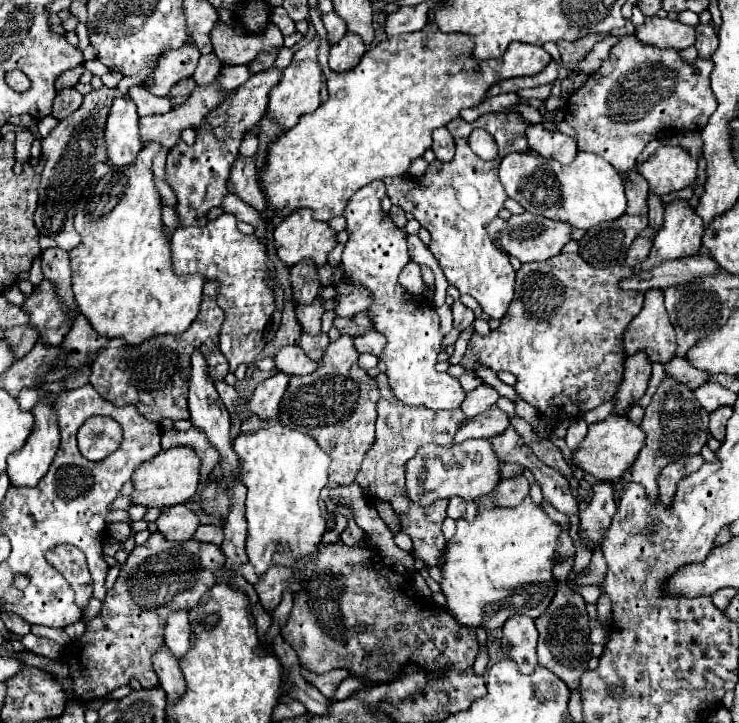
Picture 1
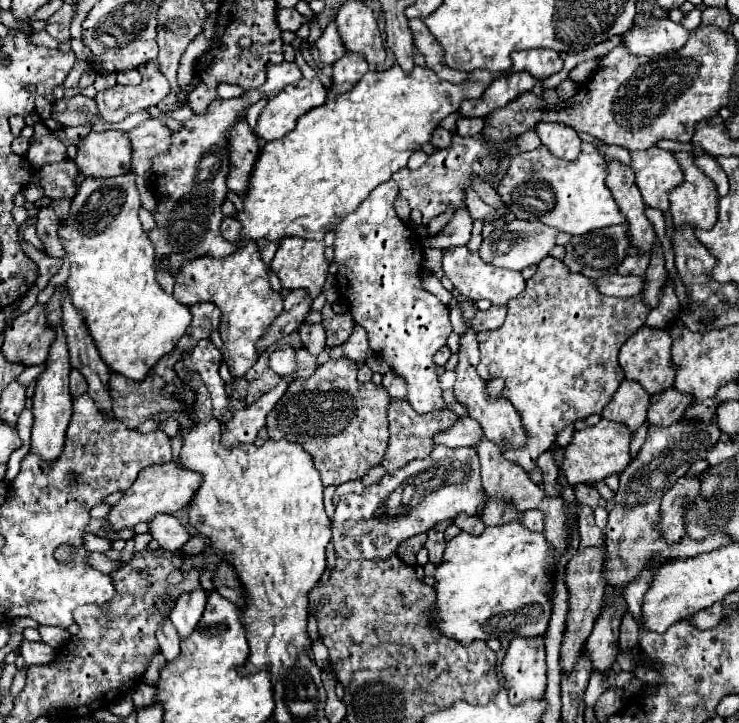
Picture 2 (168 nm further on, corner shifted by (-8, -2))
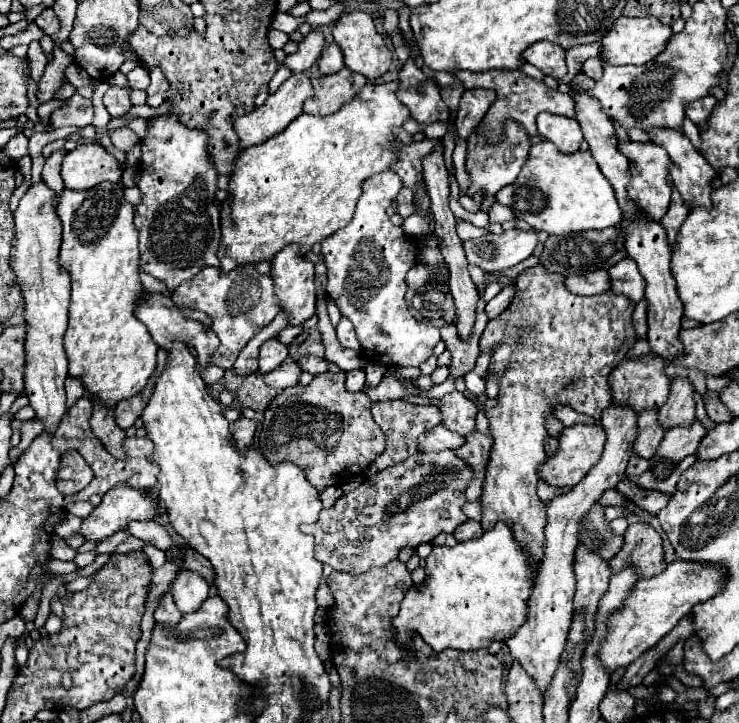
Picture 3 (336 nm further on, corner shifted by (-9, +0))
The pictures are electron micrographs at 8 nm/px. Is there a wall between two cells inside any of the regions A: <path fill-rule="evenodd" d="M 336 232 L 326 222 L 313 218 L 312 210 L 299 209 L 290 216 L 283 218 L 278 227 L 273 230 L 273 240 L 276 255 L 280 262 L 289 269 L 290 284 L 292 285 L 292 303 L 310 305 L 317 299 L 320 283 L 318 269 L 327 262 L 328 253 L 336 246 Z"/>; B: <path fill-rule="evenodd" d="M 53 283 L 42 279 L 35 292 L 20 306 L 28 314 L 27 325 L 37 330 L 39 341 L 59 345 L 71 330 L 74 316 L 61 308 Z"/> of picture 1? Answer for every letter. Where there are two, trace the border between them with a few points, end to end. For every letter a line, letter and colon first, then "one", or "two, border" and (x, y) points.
A: two, border (289, 269), (302, 259), (309, 260), (317, 269)
B: one

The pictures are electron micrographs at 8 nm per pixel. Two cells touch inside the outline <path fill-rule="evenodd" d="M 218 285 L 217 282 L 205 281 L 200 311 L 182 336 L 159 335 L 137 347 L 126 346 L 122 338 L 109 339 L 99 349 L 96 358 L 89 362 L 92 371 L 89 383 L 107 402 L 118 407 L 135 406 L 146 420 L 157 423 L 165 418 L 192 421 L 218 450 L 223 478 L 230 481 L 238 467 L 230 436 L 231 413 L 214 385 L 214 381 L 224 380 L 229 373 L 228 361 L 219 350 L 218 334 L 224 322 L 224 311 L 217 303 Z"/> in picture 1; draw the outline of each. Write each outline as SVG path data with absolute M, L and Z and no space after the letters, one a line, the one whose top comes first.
M205 281L200 311L182 336L159 335L137 347L126 346L122 338L109 339L99 349L96 358L89 362L92 371L89 383L94 390L118 407L135 406L146 420L157 423L165 418L173 421L190 420L187 381L192 353L199 349L199 353L204 355L213 381L224 380L229 373L228 361L219 350L218 334L224 322L224 311L217 303L218 285L217 282Z
M196 349L190 357L190 371L188 373L188 411L190 412L190 421L194 427L197 427L206 434L211 445L215 446L221 457L220 470L223 472L223 478L230 481L230 476L236 474L238 467L238 458L233 449L233 440L230 436L230 417L231 413L227 410L224 402L222 402L218 392L216 391L214 381L210 378L208 366L204 355Z

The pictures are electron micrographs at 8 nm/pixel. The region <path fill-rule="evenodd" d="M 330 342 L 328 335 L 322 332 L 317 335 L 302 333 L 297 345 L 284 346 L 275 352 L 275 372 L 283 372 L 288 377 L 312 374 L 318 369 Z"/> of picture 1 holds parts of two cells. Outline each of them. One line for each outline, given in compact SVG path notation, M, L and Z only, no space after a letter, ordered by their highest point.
M322 332L317 335L302 333L297 346L306 353L310 360L320 361L330 342L328 335Z
M297 345L280 348L273 356L276 362L275 372L283 372L288 377L312 374L318 369L319 361L310 360L306 353Z

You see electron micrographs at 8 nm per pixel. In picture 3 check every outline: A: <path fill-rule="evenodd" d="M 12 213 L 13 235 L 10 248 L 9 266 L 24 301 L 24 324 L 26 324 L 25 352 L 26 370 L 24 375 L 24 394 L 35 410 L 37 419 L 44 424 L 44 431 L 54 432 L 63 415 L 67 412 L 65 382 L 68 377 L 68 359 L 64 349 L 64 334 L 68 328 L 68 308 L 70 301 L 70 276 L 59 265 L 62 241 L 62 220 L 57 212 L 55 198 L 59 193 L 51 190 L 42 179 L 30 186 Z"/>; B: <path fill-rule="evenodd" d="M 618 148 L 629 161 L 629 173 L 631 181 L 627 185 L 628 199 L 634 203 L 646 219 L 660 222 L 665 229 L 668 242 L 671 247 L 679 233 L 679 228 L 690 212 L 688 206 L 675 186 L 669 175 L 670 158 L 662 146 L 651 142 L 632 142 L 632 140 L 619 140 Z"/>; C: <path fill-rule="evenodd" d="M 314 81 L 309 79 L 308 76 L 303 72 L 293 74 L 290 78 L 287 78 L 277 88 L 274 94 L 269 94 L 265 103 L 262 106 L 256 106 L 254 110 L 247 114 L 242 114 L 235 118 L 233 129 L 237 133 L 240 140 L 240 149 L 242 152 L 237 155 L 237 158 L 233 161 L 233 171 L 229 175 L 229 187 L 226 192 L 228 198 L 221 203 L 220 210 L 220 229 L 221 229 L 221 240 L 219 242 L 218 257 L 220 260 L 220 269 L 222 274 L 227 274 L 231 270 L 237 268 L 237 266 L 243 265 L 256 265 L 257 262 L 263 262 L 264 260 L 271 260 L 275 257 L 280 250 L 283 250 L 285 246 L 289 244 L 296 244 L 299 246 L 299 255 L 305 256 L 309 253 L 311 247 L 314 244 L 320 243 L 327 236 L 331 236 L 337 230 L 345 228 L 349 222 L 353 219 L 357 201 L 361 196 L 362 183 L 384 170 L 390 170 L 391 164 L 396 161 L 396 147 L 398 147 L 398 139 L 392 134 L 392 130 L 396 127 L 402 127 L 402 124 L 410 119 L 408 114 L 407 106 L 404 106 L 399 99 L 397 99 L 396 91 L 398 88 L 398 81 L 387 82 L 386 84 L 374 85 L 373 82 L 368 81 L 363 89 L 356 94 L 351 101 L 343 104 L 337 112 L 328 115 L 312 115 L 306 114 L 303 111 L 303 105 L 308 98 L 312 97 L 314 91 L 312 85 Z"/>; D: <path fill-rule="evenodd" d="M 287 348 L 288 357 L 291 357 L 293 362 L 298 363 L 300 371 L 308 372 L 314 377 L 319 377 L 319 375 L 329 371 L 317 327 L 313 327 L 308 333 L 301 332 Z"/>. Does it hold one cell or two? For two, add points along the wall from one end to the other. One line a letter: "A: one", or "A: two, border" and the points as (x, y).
A: one
B: two, border (668, 174), (666, 182), (671, 189), (669, 205), (660, 221)
C: two, border (303, 113), (285, 129), (265, 141), (242, 149)
D: two, border (323, 357), (306, 354), (298, 363)

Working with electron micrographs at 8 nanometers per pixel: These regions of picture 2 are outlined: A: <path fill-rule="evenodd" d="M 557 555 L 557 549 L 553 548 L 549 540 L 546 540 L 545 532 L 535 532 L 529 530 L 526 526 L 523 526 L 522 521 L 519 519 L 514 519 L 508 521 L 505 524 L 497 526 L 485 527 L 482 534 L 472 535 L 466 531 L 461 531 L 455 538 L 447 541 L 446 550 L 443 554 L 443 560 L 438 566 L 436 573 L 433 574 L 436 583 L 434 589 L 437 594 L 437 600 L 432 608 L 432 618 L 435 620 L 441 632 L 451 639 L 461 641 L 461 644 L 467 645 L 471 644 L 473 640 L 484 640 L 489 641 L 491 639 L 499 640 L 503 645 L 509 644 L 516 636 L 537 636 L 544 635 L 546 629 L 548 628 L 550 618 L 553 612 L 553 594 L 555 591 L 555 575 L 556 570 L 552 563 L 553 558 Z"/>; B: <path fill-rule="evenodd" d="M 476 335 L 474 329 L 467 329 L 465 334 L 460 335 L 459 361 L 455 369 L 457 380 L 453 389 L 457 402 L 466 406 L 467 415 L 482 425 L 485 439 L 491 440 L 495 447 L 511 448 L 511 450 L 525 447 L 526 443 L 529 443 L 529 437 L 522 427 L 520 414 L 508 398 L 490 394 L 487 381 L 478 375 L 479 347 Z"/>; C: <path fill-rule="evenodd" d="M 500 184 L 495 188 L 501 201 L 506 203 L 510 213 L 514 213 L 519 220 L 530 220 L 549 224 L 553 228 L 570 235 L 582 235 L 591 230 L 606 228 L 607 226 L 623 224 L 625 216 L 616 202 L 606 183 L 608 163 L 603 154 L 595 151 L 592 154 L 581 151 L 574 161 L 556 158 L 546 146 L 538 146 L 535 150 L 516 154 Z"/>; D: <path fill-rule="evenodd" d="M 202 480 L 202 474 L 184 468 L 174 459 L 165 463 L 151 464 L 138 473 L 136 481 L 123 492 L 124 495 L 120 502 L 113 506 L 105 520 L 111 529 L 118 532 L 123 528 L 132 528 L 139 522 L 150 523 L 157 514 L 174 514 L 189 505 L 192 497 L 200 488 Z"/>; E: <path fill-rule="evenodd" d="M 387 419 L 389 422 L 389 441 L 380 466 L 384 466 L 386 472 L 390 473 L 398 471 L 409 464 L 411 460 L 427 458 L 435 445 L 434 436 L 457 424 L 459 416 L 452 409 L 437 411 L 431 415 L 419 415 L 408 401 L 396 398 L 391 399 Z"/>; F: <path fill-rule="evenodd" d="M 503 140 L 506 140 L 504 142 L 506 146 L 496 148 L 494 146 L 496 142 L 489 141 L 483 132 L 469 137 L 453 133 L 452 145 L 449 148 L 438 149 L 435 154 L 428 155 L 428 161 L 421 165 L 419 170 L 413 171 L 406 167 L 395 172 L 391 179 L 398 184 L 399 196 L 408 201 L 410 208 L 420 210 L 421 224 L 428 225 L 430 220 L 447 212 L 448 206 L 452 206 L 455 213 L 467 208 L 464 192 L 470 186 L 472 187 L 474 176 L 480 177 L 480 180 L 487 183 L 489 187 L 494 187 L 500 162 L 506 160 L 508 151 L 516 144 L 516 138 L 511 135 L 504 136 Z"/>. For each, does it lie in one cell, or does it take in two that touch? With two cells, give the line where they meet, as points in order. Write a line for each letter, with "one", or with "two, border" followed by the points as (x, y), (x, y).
A: one
B: one
C: one
D: one
E: one
F: one

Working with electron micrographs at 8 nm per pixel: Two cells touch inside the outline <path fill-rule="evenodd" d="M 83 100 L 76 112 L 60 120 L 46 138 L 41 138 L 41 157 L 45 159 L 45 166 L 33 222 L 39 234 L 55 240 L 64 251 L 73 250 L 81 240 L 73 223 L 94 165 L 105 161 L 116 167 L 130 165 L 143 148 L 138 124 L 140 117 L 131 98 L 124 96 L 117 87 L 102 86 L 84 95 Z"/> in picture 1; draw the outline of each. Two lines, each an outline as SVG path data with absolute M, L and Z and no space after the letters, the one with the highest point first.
M102 86L98 90L91 90L83 96L84 101L76 112L60 120L46 138L41 138L41 157L45 159L45 166L39 182L39 197L33 222L39 234L55 240L64 251L73 250L81 240L73 224L77 205L87 182L90 181L94 165L107 159L104 138L106 119L114 98L123 96L117 87Z
M114 98L104 129L106 163L110 166L130 165L142 150L139 120L137 106L131 98Z

